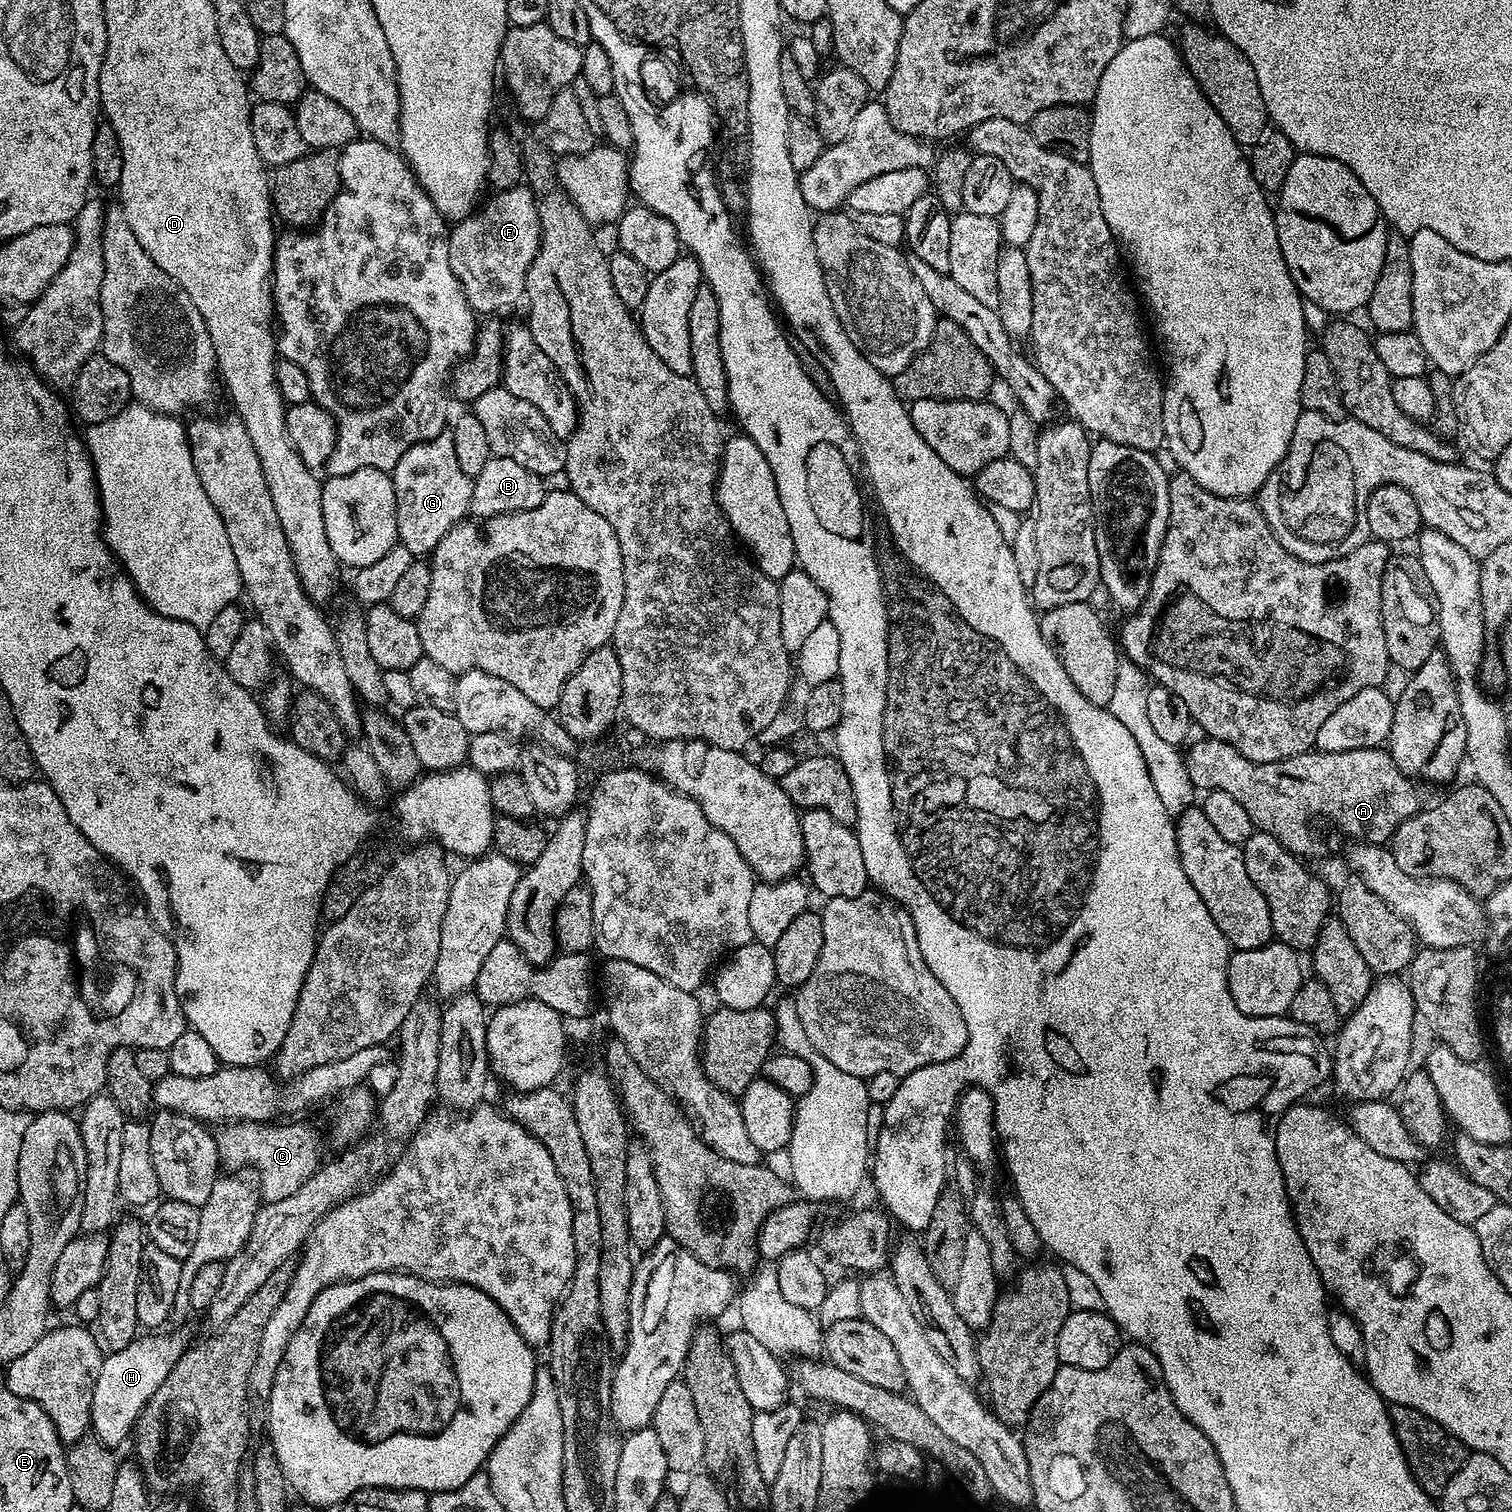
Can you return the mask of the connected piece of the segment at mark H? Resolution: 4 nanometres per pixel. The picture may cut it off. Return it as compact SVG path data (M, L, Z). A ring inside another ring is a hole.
M144 1334L130 1342L120 1352L109 1351L98 1370L98 1382L94 1382L94 1398L90 1428L96 1439L107 1446L120 1444L129 1439L136 1427L136 1419L146 1402L162 1386L162 1382L174 1370L178 1358L186 1350L186 1343L180 1336Z

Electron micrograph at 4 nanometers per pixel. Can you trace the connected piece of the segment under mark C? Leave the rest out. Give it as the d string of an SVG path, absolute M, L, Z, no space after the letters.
M241 1120L221 1127L215 1133L214 1139L220 1164L228 1167L225 1169L253 1168L260 1172L258 1196L264 1204L290 1198L290 1194L294 1194L294 1190L305 1184L316 1171L321 1159L320 1152L316 1149L316 1136L304 1124L280 1125L280 1122Z

